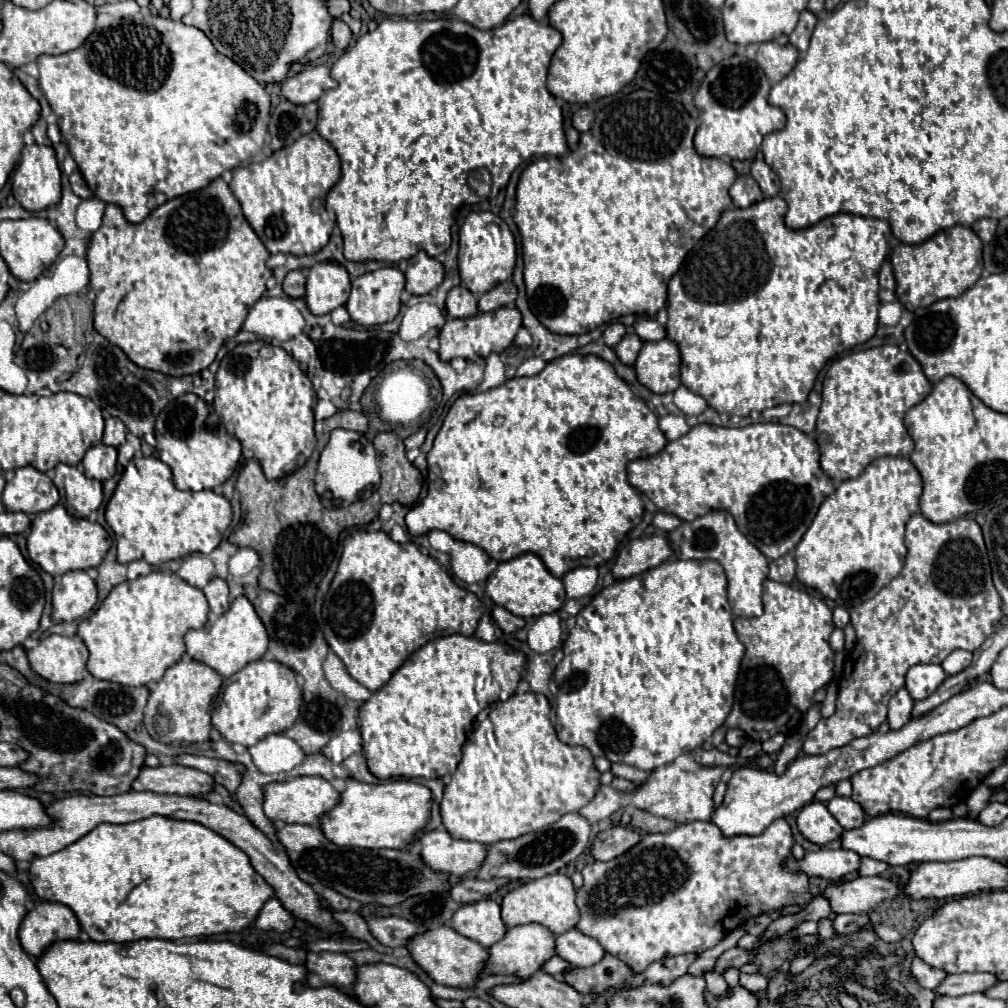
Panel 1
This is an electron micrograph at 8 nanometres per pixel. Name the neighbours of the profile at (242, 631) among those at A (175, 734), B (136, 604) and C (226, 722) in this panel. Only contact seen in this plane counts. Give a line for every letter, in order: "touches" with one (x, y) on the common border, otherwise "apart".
A: touches (208, 666)
B: touches (193, 629)
C: touches (245, 665)

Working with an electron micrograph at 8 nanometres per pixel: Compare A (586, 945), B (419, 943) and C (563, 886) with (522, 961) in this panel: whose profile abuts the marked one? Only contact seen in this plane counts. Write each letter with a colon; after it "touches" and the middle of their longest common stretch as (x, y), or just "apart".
A: touches (554, 944)
B: touches (484, 960)
C: touches (534, 923)

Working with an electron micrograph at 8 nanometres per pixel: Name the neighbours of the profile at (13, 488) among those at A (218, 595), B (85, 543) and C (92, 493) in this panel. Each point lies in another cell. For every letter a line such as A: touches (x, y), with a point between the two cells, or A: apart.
A: apart
B: touches (47, 509)
C: touches (57, 490)

